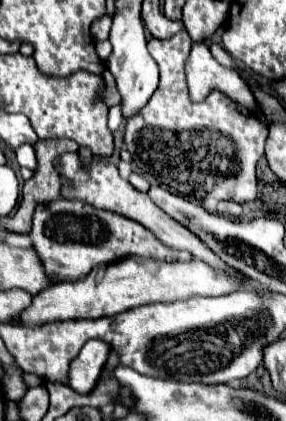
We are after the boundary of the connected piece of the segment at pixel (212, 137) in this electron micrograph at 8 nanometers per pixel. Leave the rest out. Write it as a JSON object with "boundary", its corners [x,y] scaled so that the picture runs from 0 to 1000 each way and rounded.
{"boundary":[[[654,74],[612,78],[598,93],[521,93],[514,116],[528,135],[549,145],[563,169],[563,192],[521,245],[444,287],[437,302],[437,340],[451,363],[465,368],[472,392],[486,397],[493,416],[521,430],[535,425],[584,454],[633,463],[647,473],[710,477],[717,468],[745,468],[759,477],[822,477],[822,482],[871,482],[899,468],[899,382],[920,368],[927,330],[934,330],[934,297],[920,297],[885,268],[843,264],[829,245],[787,230],[766,216],[745,216],[710,245],[668,245],[654,226],[647,197],[647,145],[654,145],[654,107],[668,93]]]}

